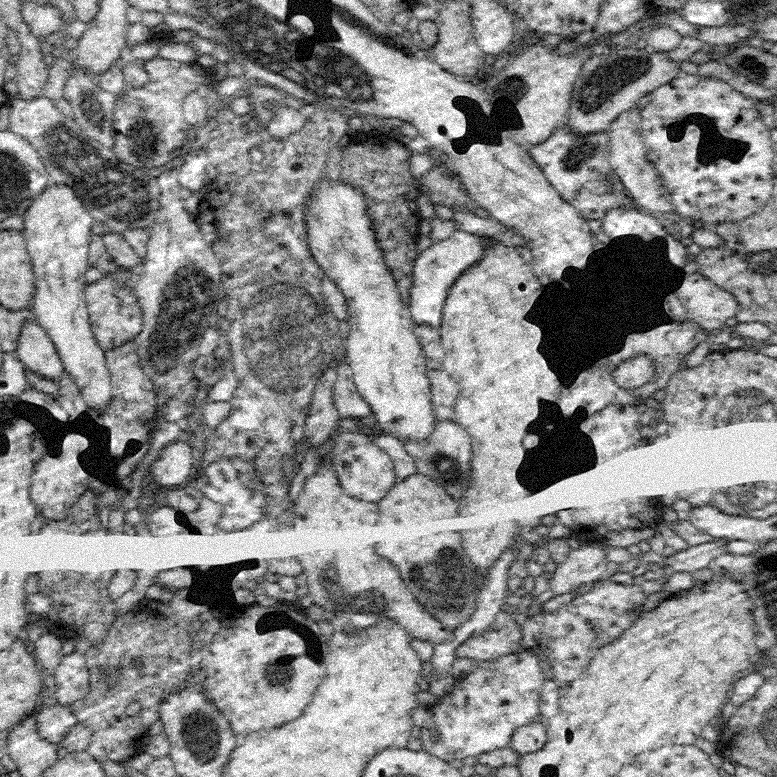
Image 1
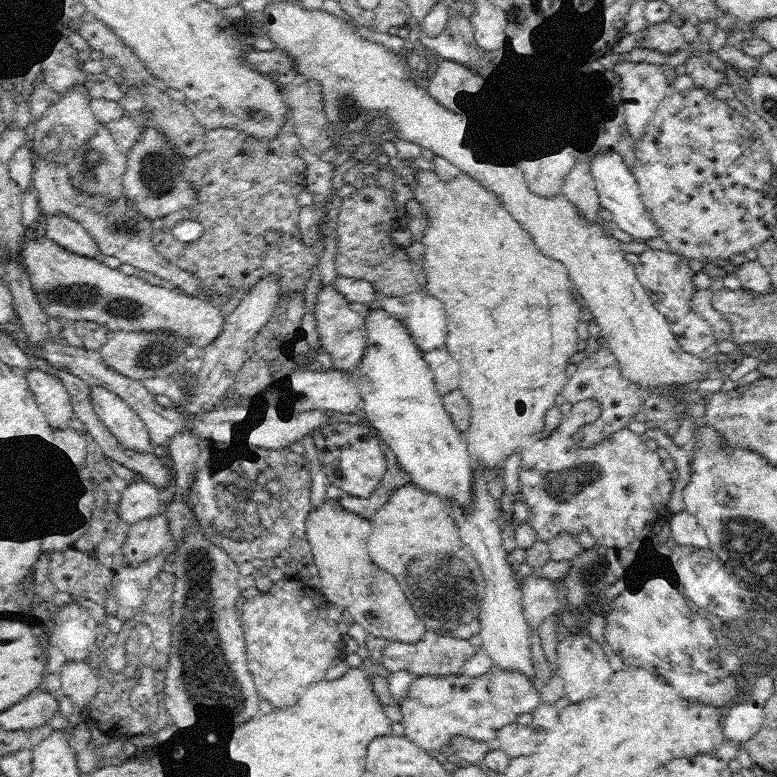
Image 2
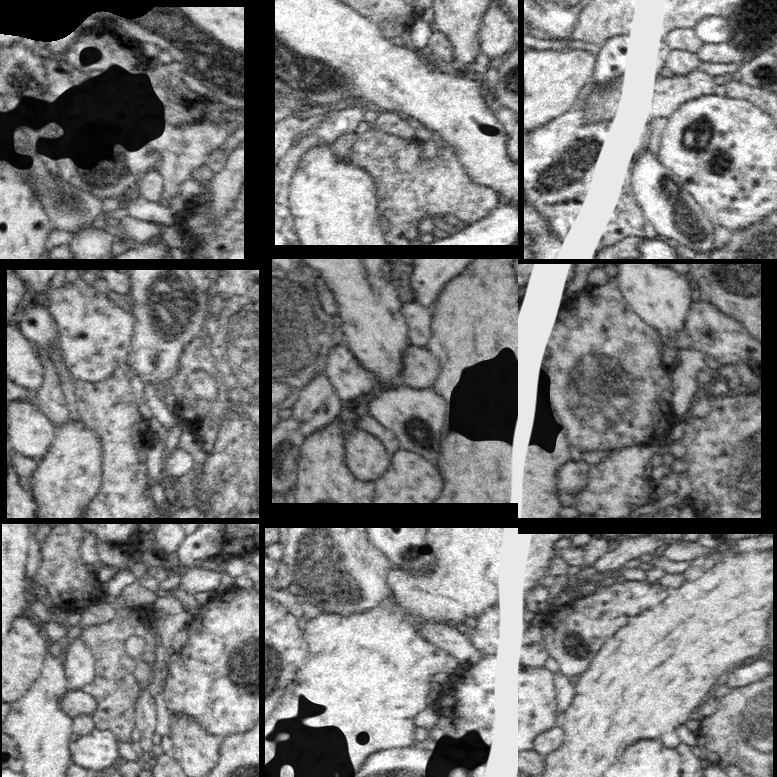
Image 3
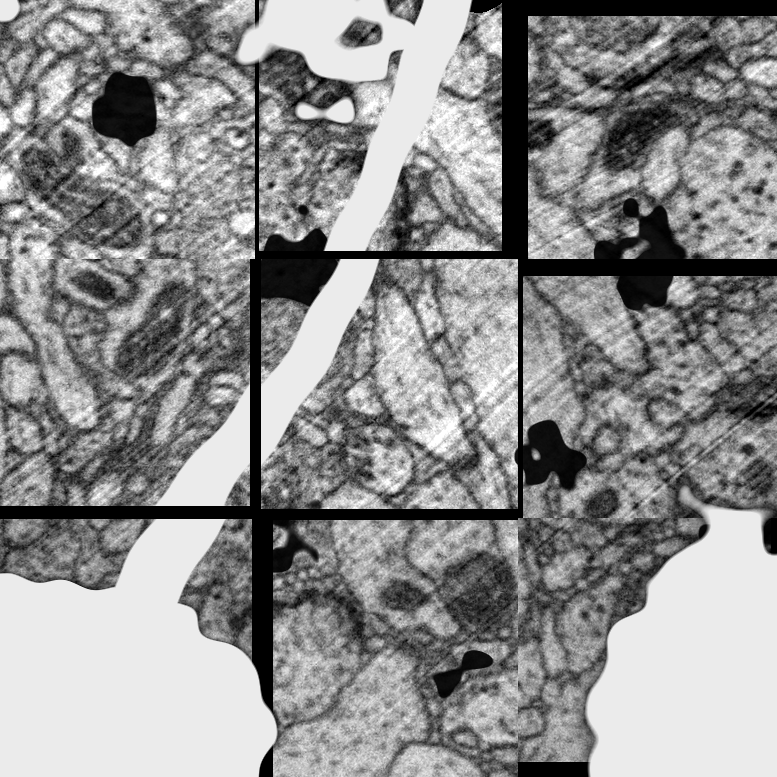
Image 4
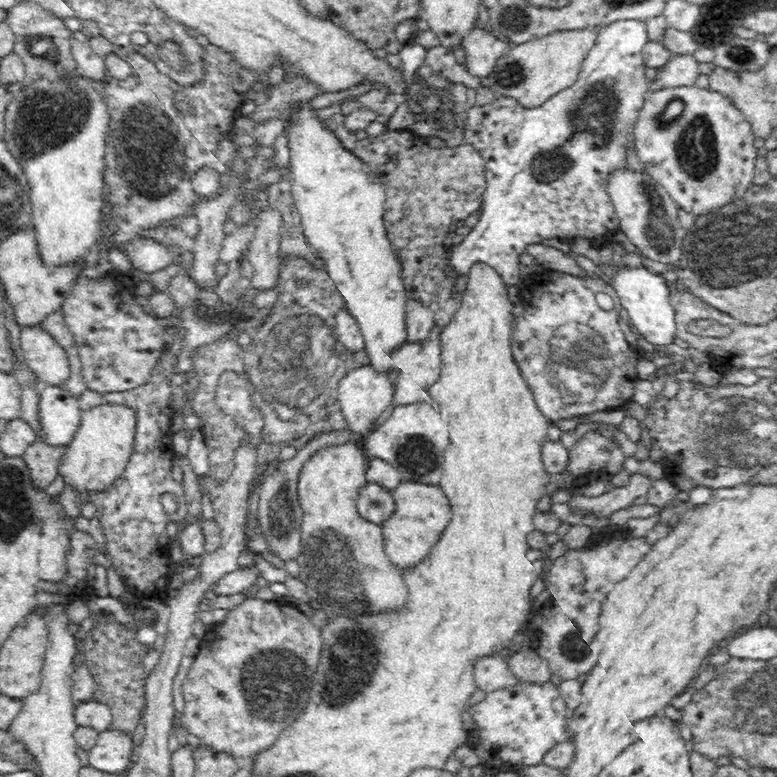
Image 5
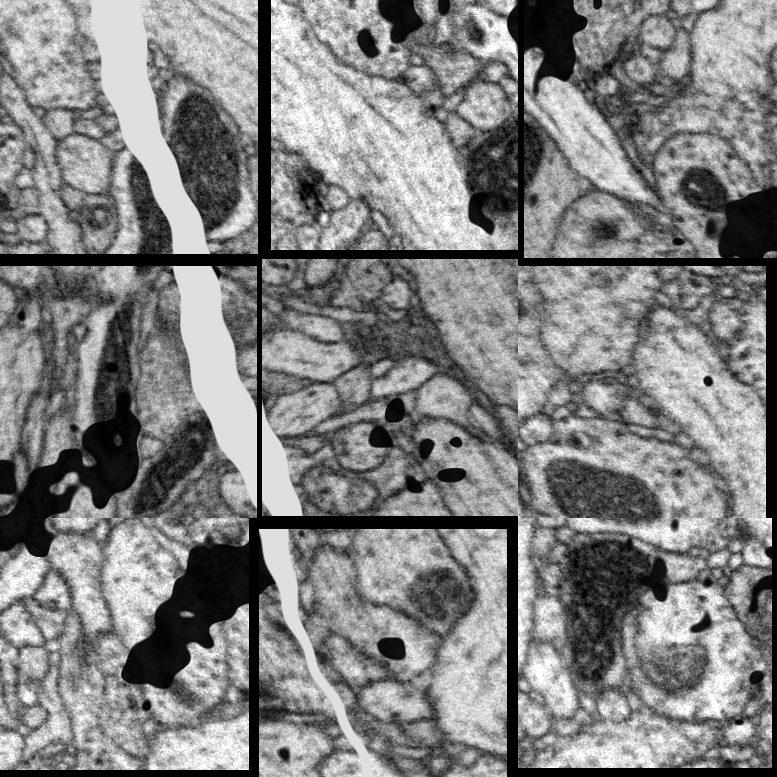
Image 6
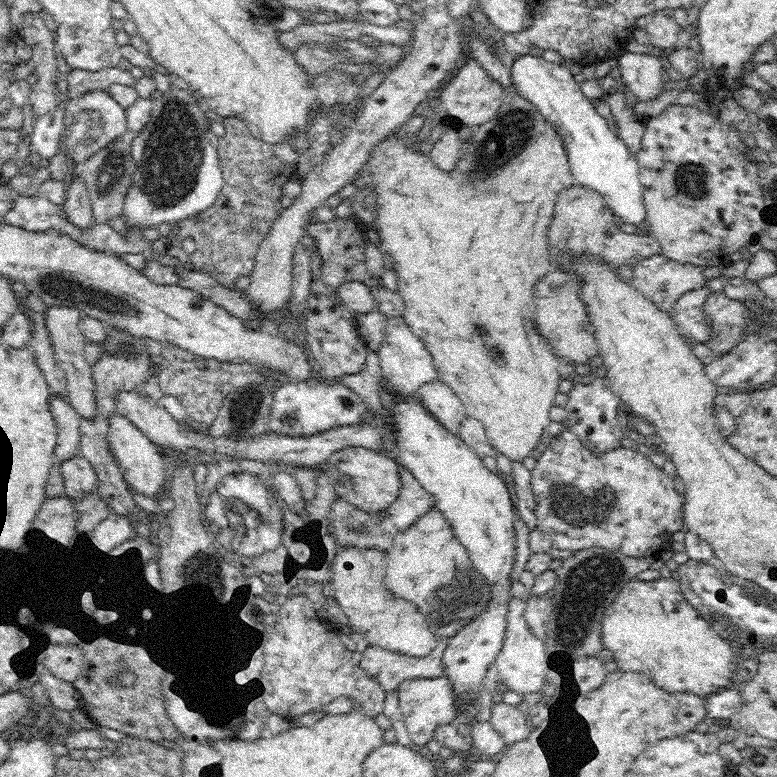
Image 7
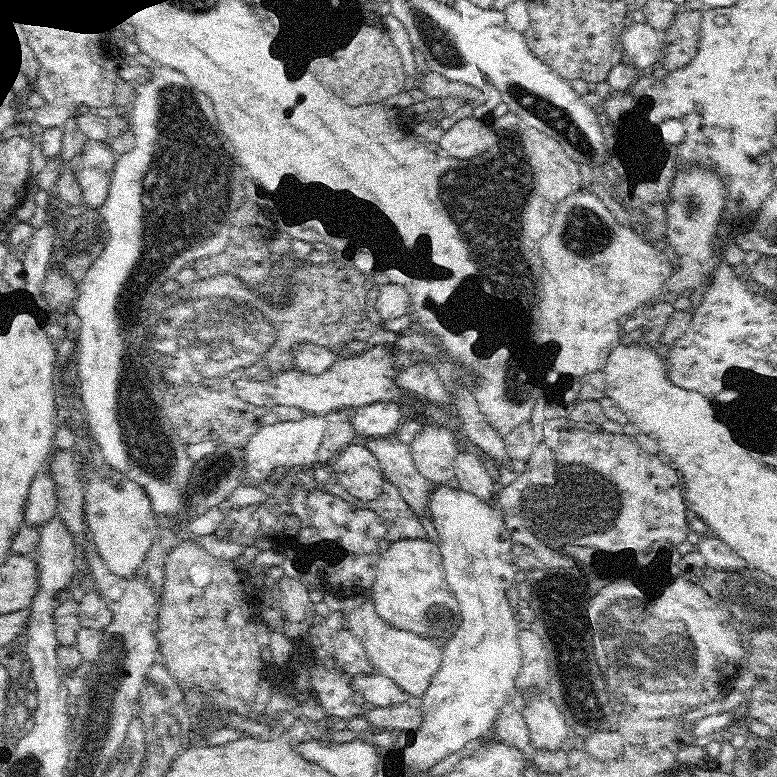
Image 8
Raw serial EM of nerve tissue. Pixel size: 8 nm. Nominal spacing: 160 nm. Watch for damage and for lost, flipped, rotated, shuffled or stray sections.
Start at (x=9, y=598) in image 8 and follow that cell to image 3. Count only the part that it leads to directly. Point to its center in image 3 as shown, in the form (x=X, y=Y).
(x=70, y=477)

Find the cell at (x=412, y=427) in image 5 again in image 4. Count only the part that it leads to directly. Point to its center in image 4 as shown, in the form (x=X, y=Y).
(x=488, y=484)

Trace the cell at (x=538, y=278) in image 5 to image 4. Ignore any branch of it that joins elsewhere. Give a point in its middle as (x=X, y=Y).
(x=687, y=376)

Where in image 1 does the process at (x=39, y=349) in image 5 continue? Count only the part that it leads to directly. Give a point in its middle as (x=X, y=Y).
(x=36, y=350)

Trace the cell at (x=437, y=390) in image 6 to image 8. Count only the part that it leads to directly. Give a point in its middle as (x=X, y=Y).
(x=434, y=454)

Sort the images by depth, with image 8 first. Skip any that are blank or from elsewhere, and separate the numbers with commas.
8, 6, 7, 2, 4, 1, 3, 5

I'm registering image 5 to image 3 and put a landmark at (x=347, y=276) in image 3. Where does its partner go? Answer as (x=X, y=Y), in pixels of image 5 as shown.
(x=361, y=290)

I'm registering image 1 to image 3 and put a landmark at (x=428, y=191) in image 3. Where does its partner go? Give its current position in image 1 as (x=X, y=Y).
(x=428, y=193)

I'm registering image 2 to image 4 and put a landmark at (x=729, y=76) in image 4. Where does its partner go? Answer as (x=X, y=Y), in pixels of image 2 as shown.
(x=684, y=29)

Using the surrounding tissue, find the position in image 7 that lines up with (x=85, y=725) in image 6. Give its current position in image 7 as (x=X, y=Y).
(x=110, y=713)

